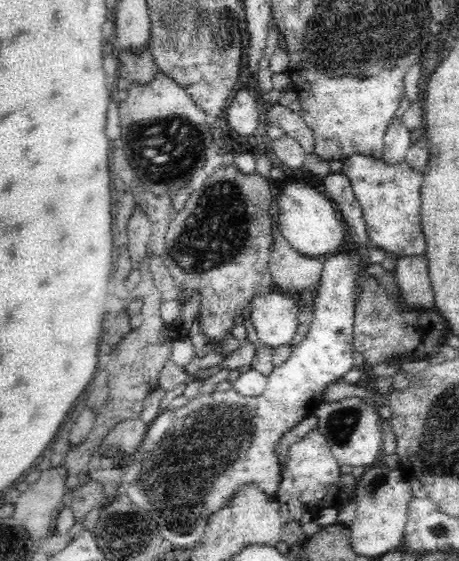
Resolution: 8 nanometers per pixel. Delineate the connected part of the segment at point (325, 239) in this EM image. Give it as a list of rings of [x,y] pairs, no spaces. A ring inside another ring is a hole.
[[[280,183],[278,209],[278,229],[290,247],[308,255],[322,255],[328,251],[338,251],[340,245],[346,243],[348,227],[344,223],[344,217],[340,215],[336,203],[318,193],[314,187],[306,183]]]

